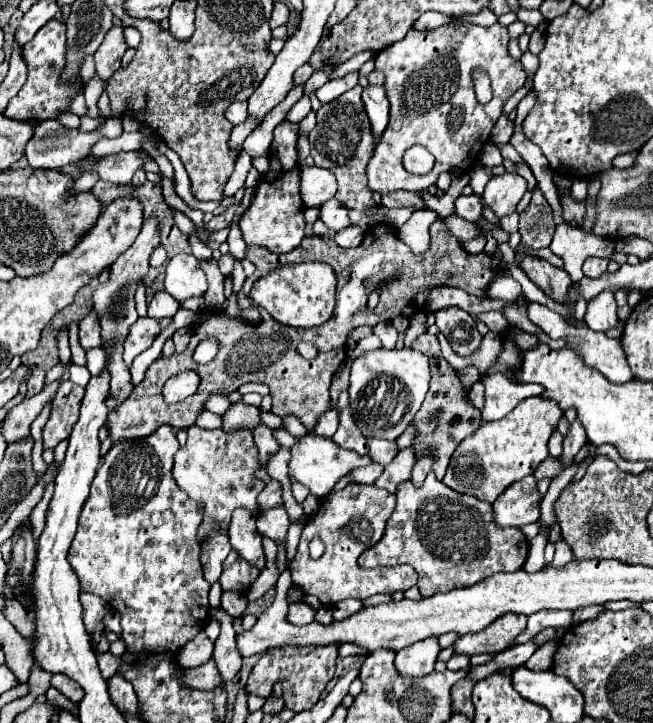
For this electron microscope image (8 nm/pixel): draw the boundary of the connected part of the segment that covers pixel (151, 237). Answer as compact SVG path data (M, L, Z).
M155 217L145 219L143 229L139 233L139 237L135 239L135 243L123 253L119 255L119 259L111 265L111 273L109 279L105 283L99 283L97 289L91 295L91 307L99 317L99 325L101 325L101 341L103 341L103 349L107 353L109 359L109 373L111 373L111 391L113 391L113 399L107 401L109 409L115 409L115 405L119 405L121 401L127 399L127 395L131 393L133 385L131 385L131 373L129 367L123 361L123 343L129 335L129 327L137 321L137 313L135 313L135 291L137 285L145 281L147 273L149 273L149 257L151 253L161 245L159 241L159 221Z

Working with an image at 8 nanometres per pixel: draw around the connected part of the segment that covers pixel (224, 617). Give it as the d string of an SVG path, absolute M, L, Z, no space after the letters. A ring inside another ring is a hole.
M211 609L209 611L211 619L217 619L221 623L221 635L215 641L215 663L219 667L219 673L223 681L231 681L239 669L241 669L241 653L235 645L235 631L233 631L233 617L229 617L223 609Z

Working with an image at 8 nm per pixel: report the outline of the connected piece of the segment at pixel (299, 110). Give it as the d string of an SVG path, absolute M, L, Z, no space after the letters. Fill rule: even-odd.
M301 97L301 99L291 107L291 111L287 113L287 119L289 119L291 123L299 123L309 111L311 111L311 101L309 101L309 97Z

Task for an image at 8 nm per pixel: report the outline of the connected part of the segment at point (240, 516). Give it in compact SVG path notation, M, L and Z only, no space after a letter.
M235 509L231 523L229 523L229 539L233 549L243 555L249 563L265 567L265 555L261 545L261 535L255 527L257 513L251 513L247 509Z

